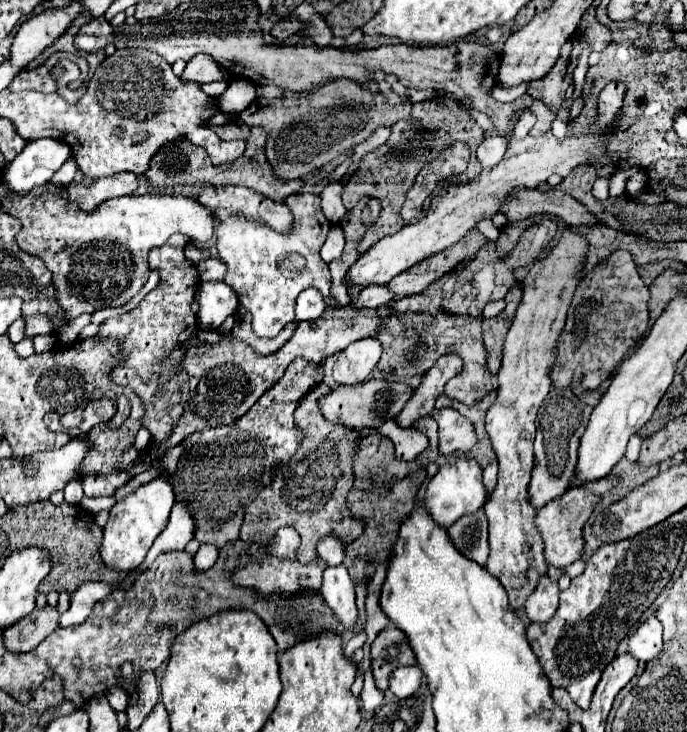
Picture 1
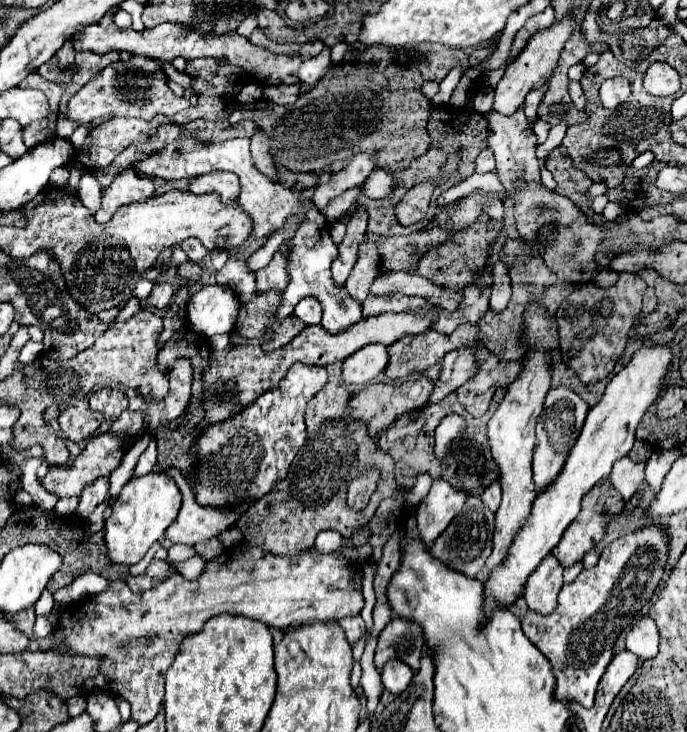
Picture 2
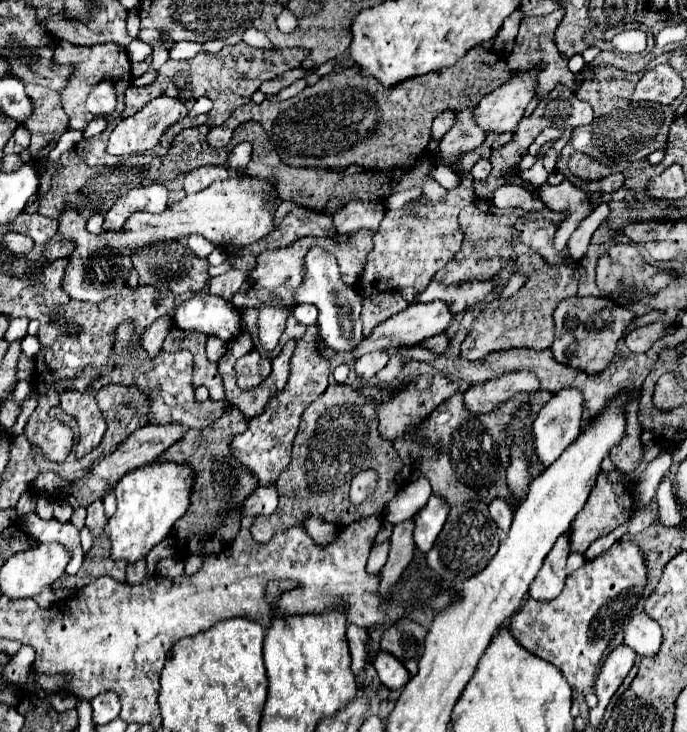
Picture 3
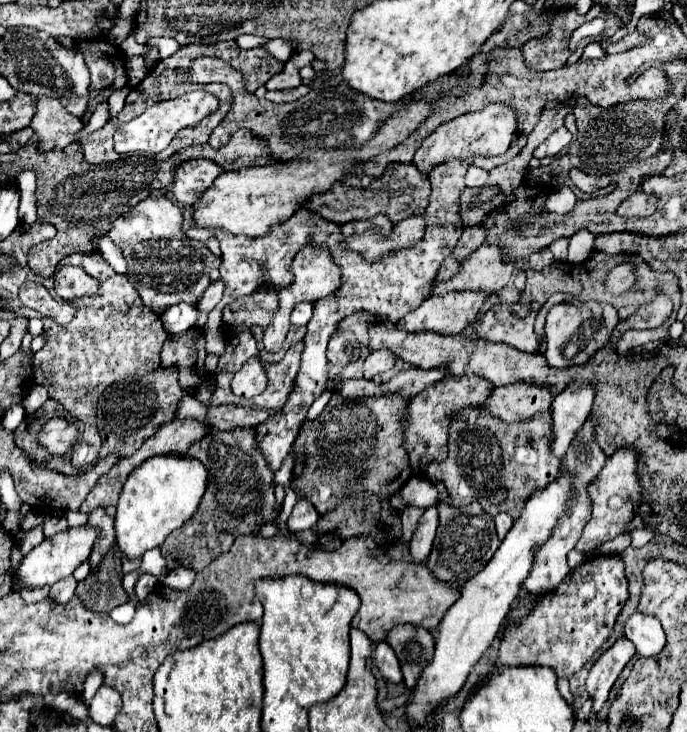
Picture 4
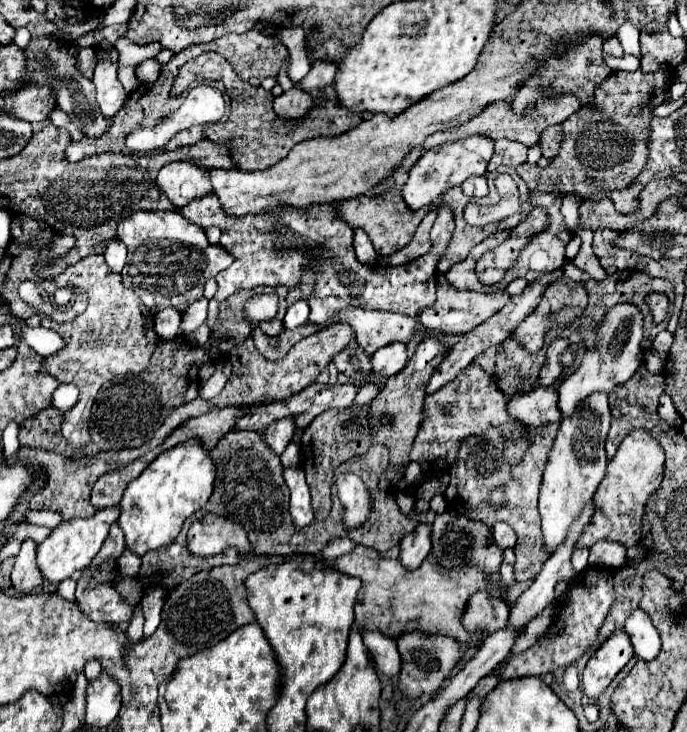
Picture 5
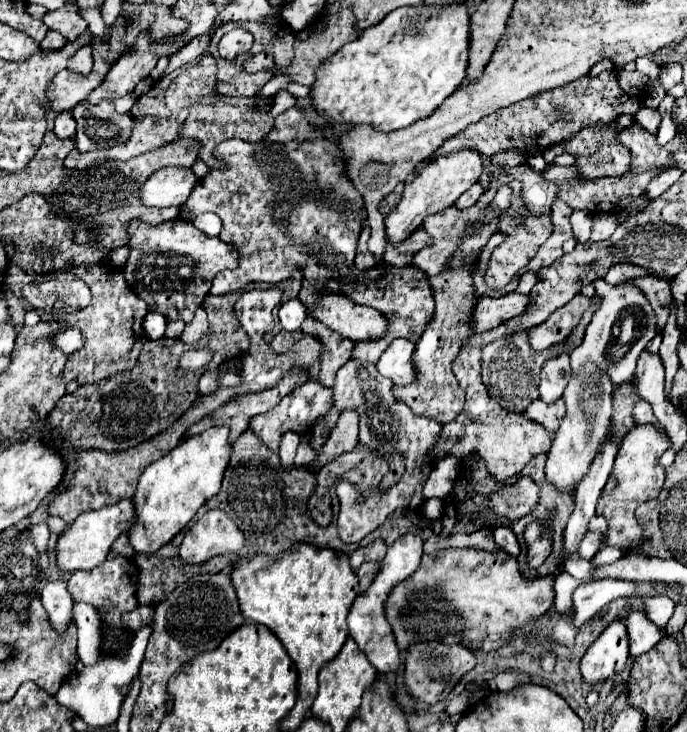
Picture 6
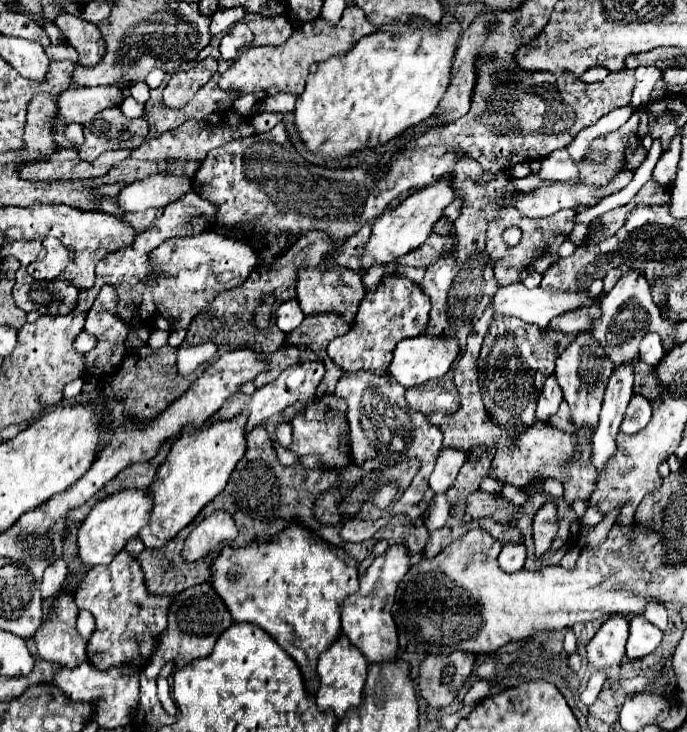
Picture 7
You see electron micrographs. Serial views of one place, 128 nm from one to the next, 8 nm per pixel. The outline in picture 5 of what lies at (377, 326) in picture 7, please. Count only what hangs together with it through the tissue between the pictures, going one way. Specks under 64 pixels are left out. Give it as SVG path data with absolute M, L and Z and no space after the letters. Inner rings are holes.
M288 90L282 96L274 98L274 110L276 114L286 120L286 122L294 122L294 120L302 120L308 116L308 112L314 108L312 98L302 92L302 90ZM210 192L208 196L202 196L200 200L188 202L180 214L190 220L192 224L216 224L222 228L222 246L236 258L234 264L220 272L216 276L218 282L218 292L214 298L208 302L208 320L206 324L212 328L218 316L218 306L222 300L226 300L230 294L236 290L252 290L258 286L296 286L300 284L300 272L302 268L312 268L316 272L316 288L312 290L312 296L308 296L308 306L310 306L310 320L314 324L328 324L328 320L334 316L336 310L350 308L352 304L358 304L360 308L374 308L374 310L388 310L388 312L400 312L408 316L416 316L420 308L430 308L436 302L436 264L438 264L438 254L448 246L448 240L452 238L454 232L454 218L450 210L440 210L438 218L432 226L430 238L434 242L434 248L428 256L422 256L420 260L414 260L410 264L402 266L366 266L356 260L354 254L354 230L338 218L338 202L332 204L314 204L312 208L272 208L272 212L264 212L264 216L244 216L244 220L236 220L236 216L224 216L220 212L220 202L216 200L216 194Z

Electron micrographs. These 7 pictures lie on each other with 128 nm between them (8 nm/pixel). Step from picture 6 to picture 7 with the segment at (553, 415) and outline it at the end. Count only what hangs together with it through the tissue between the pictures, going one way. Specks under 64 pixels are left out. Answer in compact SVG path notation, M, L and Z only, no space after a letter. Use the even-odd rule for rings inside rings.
M566 400L560 404L558 414L550 418L550 426L558 428L558 430L564 430L564 432L570 432L570 434L572 434L572 432L576 432L576 426L572 424L572 418L570 418L570 408L568 408L568 402L566 402Z

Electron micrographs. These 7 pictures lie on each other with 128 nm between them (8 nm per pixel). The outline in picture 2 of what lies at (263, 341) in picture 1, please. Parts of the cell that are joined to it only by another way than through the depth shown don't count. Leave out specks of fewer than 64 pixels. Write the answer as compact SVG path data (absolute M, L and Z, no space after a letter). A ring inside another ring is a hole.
M292 314L286 320L276 322L276 334L274 334L274 338L270 342L266 342L266 340L260 338L260 346L262 346L264 352L278 350L278 348L286 346L292 338L296 338L304 328L306 328L306 324L302 320L298 320L298 318L296 318L296 326L294 326L294 314Z

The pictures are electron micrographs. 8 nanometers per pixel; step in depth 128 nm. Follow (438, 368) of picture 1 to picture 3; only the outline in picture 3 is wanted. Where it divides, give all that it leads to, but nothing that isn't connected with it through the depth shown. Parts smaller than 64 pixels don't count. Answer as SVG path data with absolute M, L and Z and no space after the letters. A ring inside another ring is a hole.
M524 254L514 260L514 268L522 270L528 268L528 282L522 286L512 298L494 298L488 302L480 316L472 322L472 328L462 342L460 356L468 360L482 360L492 352L500 350L510 350L510 348L532 348L532 350L546 350L550 348L554 340L554 322L552 322L552 312L556 304L568 296L574 296L578 290L578 268L572 264L560 264L552 266L546 264L546 260L536 254Z

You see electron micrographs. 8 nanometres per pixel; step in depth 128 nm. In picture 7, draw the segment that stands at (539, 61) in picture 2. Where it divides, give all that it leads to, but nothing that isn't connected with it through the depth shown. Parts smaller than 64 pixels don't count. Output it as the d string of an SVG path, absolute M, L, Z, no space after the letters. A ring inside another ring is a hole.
M444 176L438 182L434 182L432 186L426 186L422 190L418 190L416 194L408 196L398 208L386 210L380 218L376 218L372 224L370 240L364 244L364 252L360 254L362 274L366 274L368 268L372 268L374 264L390 264L398 256L404 256L404 254L412 252L414 248L422 246L426 242L426 238L432 234L434 224L440 220L442 210L454 198L456 198L456 194L452 190L452 180L448 180L448 176Z

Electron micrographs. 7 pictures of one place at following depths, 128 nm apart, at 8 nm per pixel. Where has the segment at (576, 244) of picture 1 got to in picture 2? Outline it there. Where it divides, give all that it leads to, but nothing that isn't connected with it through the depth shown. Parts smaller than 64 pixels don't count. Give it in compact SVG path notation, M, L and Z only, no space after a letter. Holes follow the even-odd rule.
M530 304L530 308L526 310L526 316L524 316L524 324L526 324L526 330L528 334L524 334L530 342L532 342L532 348L526 352L528 360L524 362L524 370L522 374L518 376L518 380L508 386L508 392L504 396L504 400L500 402L498 410L494 412L494 416L490 418L488 422L488 438L490 438L490 444L492 444L492 456L496 460L496 464L500 466L500 484L502 484L502 504L496 512L496 532L494 532L494 550L490 554L490 558L486 560L486 570L488 574L504 562L506 558L506 552L518 532L518 528L524 524L524 520L528 518L530 514L530 506L536 498L536 486L534 486L534 480L532 480L532 450L534 450L534 442L536 442L536 436L534 436L534 426L536 426L536 420L542 412L542 406L544 406L544 398L546 398L546 392L550 388L550 360L546 356L546 350L548 348L558 348L558 332L556 332L556 318L548 316L544 308L540 308L538 304Z

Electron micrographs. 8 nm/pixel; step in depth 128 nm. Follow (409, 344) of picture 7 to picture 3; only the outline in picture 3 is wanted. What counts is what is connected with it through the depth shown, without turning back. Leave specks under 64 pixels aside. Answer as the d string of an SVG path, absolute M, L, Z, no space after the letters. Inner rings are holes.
M368 352L364 356L360 356L354 364L354 372L362 378L362 380L372 380L374 374L378 370L382 370L388 364L388 354L386 352Z

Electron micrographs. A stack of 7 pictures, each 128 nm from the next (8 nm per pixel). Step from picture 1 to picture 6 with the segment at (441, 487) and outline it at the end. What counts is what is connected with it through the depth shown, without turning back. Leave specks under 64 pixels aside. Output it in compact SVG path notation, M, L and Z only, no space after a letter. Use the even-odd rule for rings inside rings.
M404 534L402 538L398 538L386 552L386 558L380 562L380 568L370 584L370 588L362 594L356 596L350 614L348 614L348 634L356 640L358 648L368 656L368 660L372 662L372 666L380 672L380 674L388 674L394 672L400 666L400 650L396 646L392 628L386 620L386 612L384 612L384 604L388 600L388 594L392 590L392 586L396 586L396 582L406 580L408 576L414 574L414 570L420 566L420 558L422 558L422 538L416 534Z

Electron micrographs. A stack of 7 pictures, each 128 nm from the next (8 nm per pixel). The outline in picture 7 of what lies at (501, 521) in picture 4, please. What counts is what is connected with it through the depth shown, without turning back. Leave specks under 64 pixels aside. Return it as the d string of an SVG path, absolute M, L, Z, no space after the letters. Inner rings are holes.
M504 544L498 560L500 560L500 568L504 572L518 572L524 568L526 548L522 544Z

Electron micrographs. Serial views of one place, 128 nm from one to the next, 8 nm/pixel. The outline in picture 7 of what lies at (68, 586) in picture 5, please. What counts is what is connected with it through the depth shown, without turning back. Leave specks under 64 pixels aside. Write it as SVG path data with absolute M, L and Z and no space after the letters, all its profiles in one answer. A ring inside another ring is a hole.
M80 610L80 614L78 614L78 632L84 640L88 640L94 632L94 620L88 610Z

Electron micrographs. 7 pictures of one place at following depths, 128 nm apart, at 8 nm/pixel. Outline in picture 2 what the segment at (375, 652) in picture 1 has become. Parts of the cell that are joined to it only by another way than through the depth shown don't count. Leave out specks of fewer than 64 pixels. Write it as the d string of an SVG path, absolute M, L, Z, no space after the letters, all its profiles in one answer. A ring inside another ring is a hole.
M394 618L382 632L376 648L376 666L382 670L382 666L392 660L400 658L406 662L412 670L420 668L420 658L422 658L422 632L416 622L404 620L404 618Z

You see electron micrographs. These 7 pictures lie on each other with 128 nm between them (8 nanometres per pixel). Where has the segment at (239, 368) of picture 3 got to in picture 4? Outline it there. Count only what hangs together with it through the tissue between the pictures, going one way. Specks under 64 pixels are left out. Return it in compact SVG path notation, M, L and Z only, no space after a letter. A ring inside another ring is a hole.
M248 360L248 364L242 366L232 379L231 389L237 396L247 399L260 395L266 388L266 376L264 368L258 360Z

